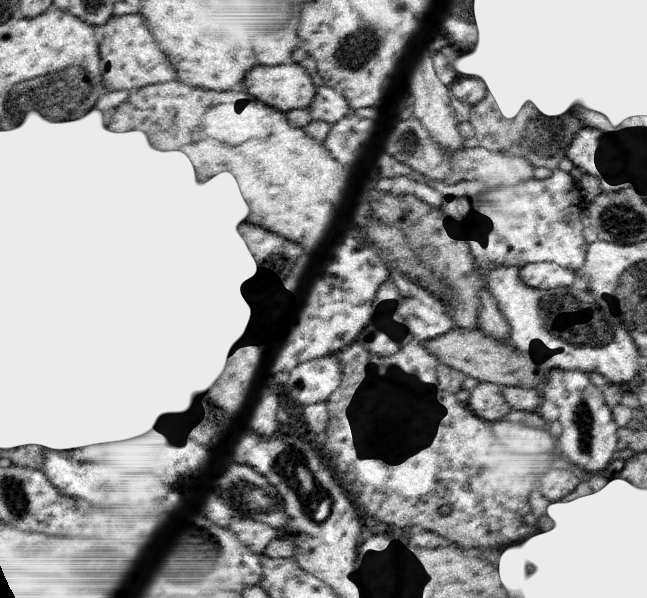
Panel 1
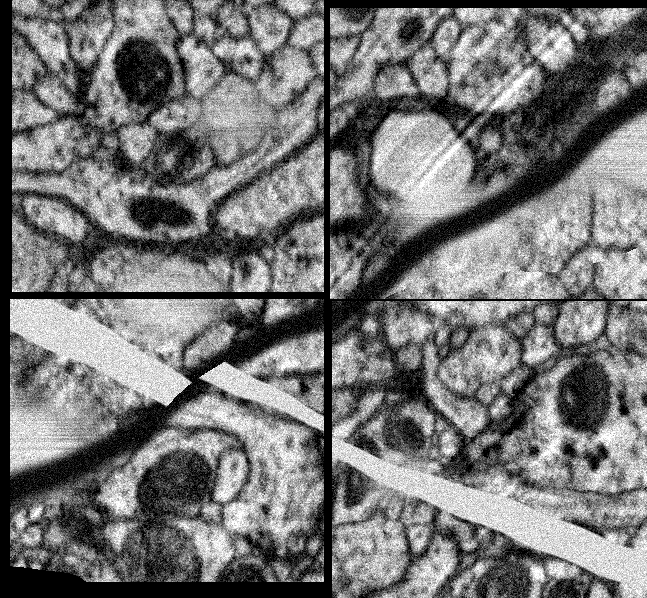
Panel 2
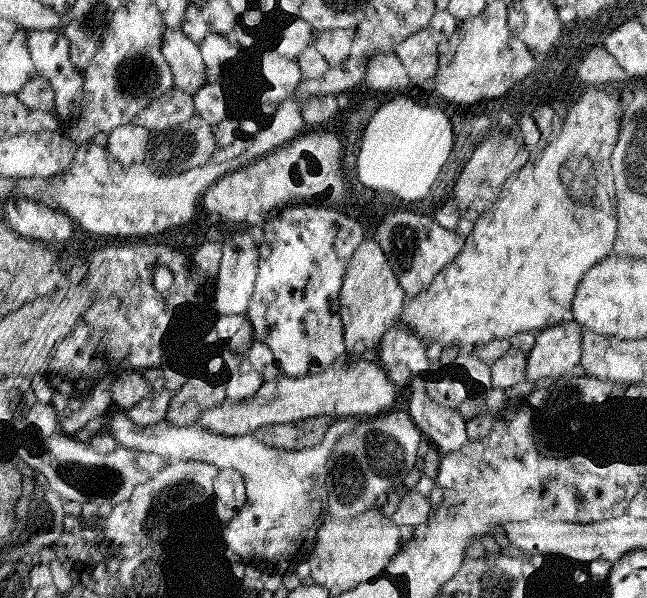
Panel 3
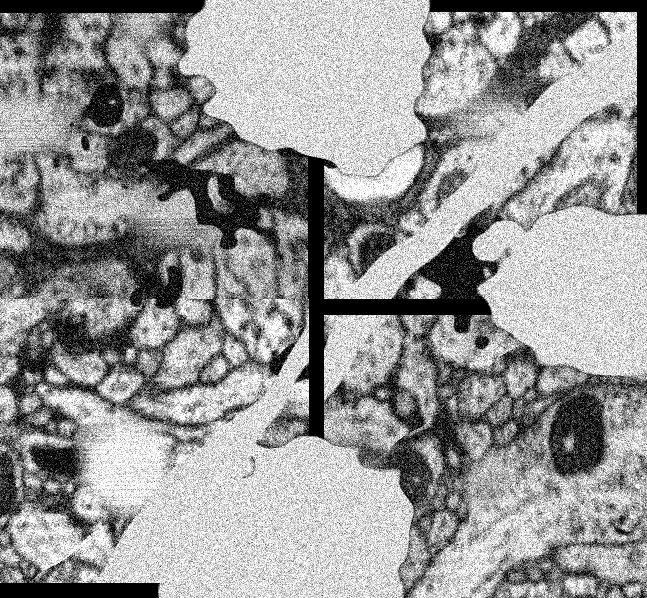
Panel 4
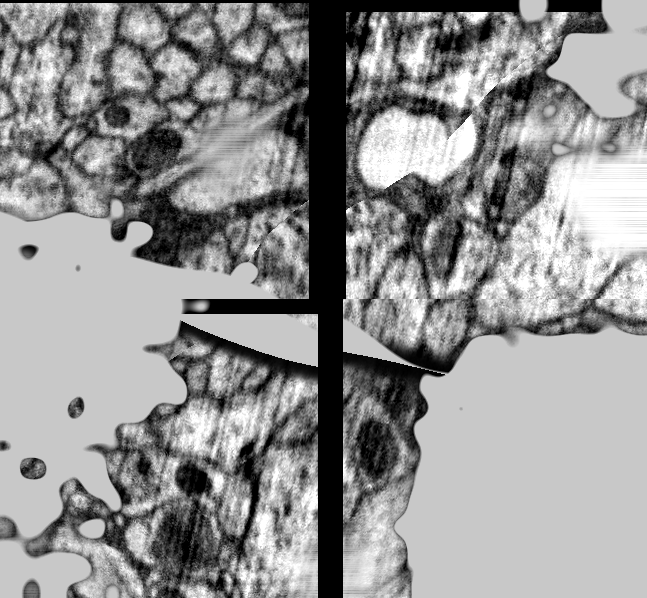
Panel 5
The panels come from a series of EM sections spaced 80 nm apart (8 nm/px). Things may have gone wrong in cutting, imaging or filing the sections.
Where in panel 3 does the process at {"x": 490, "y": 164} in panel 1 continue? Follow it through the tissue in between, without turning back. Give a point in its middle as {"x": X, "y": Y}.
{"x": 377, "y": 456}

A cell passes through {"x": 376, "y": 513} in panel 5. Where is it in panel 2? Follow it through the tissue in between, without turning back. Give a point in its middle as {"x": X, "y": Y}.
{"x": 375, "y": 554}

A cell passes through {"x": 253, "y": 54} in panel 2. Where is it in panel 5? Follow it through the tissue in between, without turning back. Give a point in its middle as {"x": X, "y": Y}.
{"x": 177, "y": 69}

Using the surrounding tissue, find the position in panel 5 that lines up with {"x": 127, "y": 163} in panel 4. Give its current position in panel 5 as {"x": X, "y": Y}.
{"x": 143, "y": 163}

